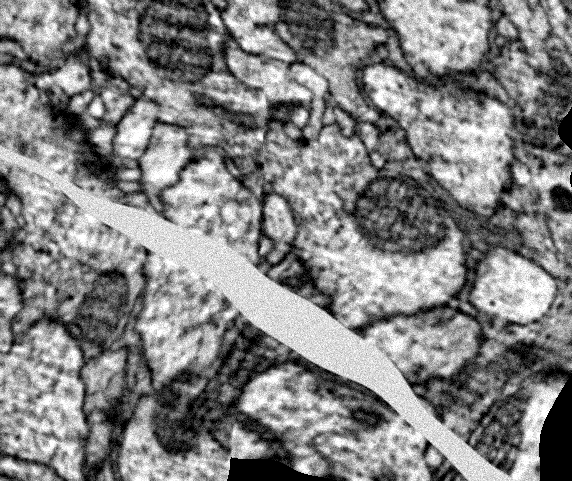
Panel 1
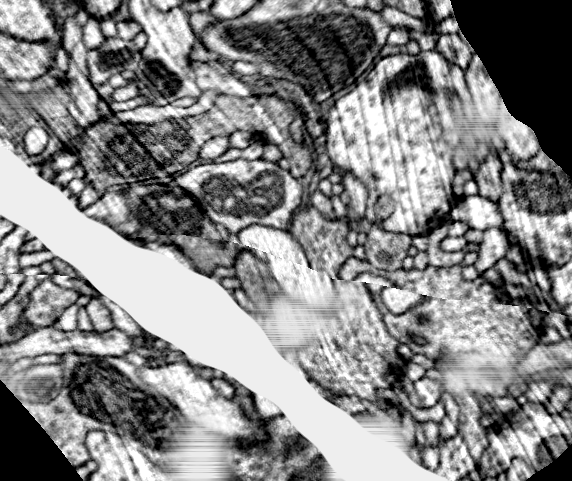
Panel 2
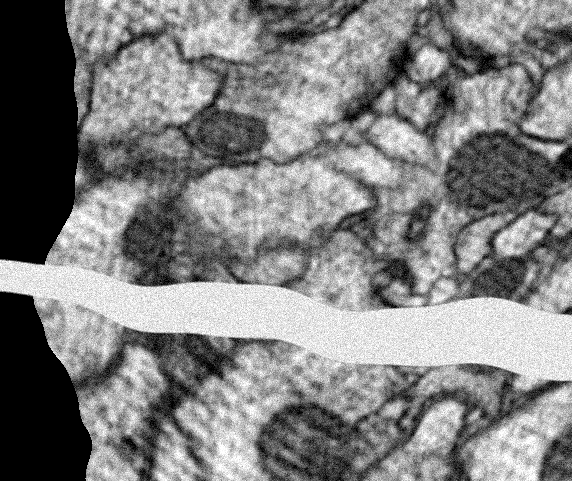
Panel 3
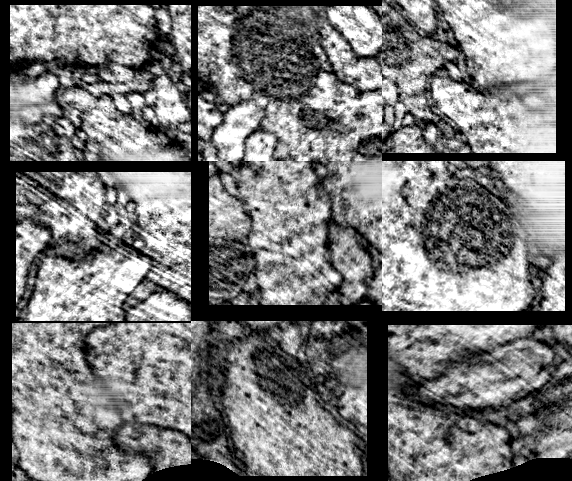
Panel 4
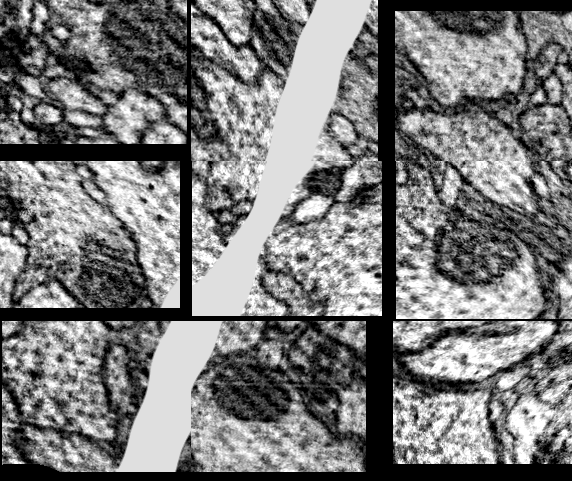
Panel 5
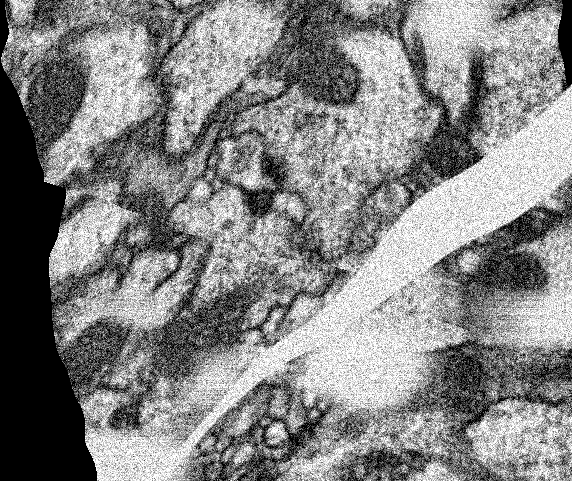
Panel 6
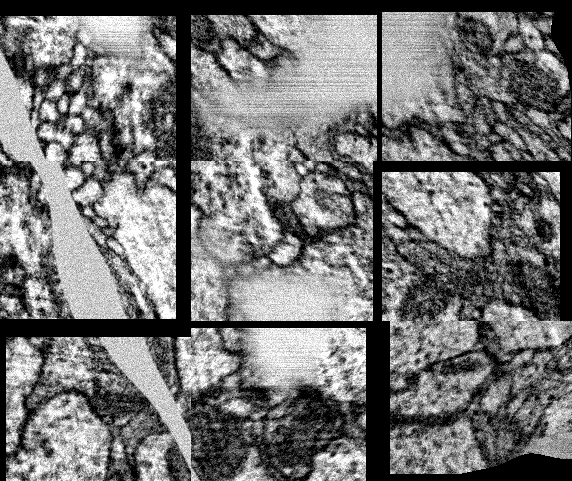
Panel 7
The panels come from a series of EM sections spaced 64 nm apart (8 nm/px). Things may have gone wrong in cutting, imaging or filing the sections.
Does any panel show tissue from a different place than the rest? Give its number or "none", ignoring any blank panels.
2

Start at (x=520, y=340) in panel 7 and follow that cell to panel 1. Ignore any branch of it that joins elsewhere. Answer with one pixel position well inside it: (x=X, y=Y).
(x=510, y=287)

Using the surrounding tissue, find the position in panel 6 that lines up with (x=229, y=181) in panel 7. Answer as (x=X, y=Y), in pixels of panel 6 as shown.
(x=267, y=268)

